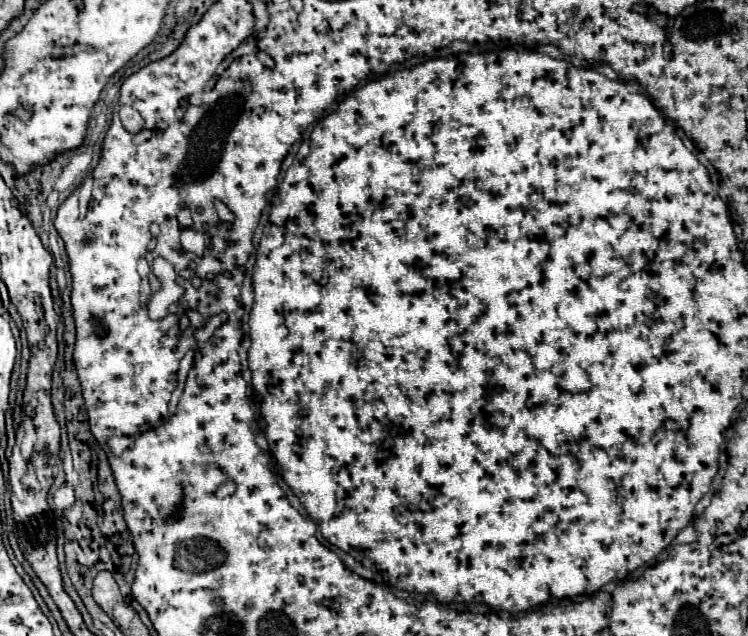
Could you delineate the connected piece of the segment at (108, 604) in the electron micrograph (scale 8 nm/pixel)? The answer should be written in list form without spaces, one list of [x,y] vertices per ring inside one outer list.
[[[98,572],[98,576],[94,578],[94,586],[92,586],[92,596],[96,600],[96,604],[106,610],[112,616],[112,608],[116,602],[122,602],[122,594],[118,590],[118,584],[114,580],[114,576],[110,572]]]

